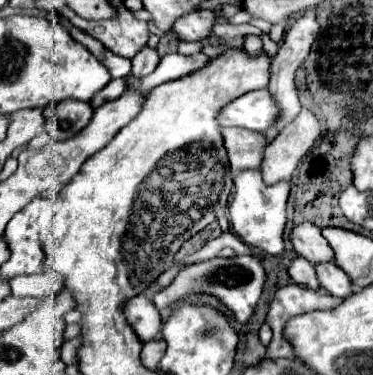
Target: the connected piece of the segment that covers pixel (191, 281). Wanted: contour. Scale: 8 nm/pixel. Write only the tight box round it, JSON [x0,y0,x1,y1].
[152,255,266,323]

